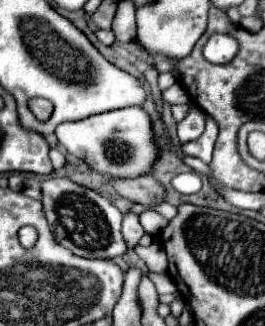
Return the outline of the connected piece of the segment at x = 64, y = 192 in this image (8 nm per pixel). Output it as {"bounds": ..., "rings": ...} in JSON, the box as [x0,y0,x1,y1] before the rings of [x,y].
{"bounds":[42,177,126,259],"rings":[[[50,177],[42,181],[42,205],[54,239],[74,255],[114,259],[126,253],[120,233],[122,213],[98,191],[82,187],[68,177]]]}

